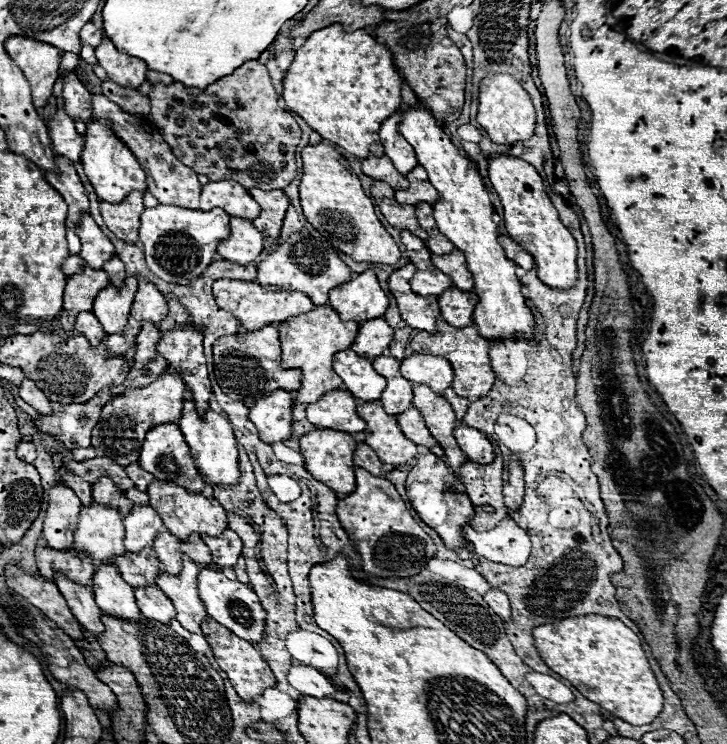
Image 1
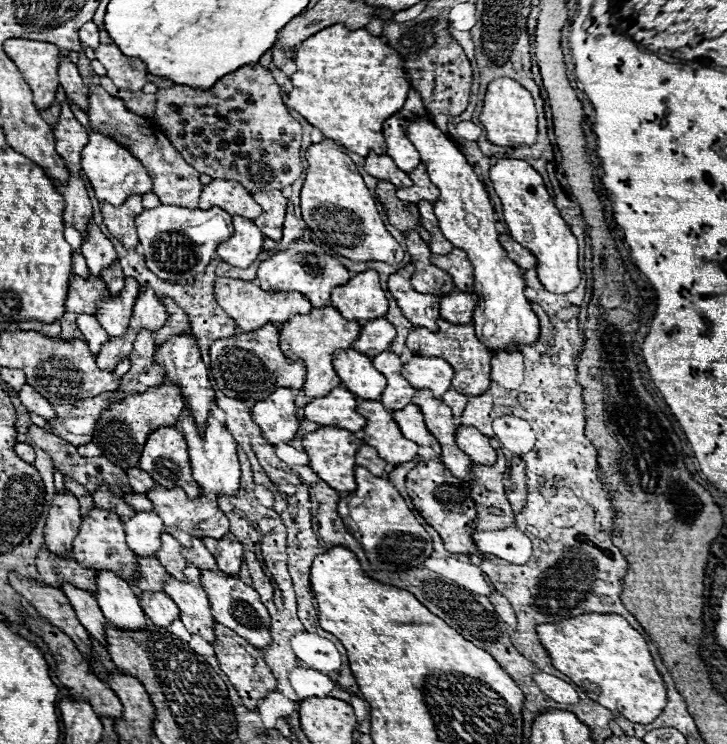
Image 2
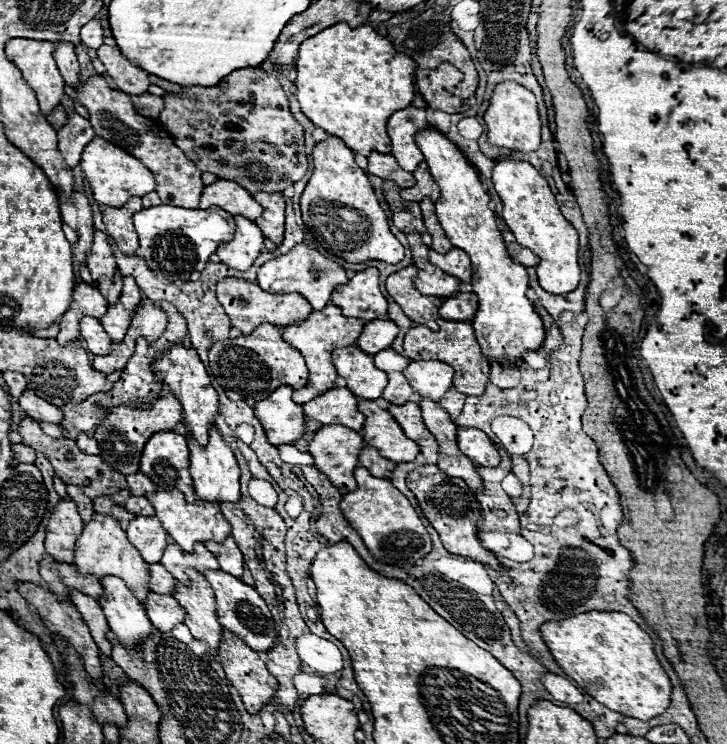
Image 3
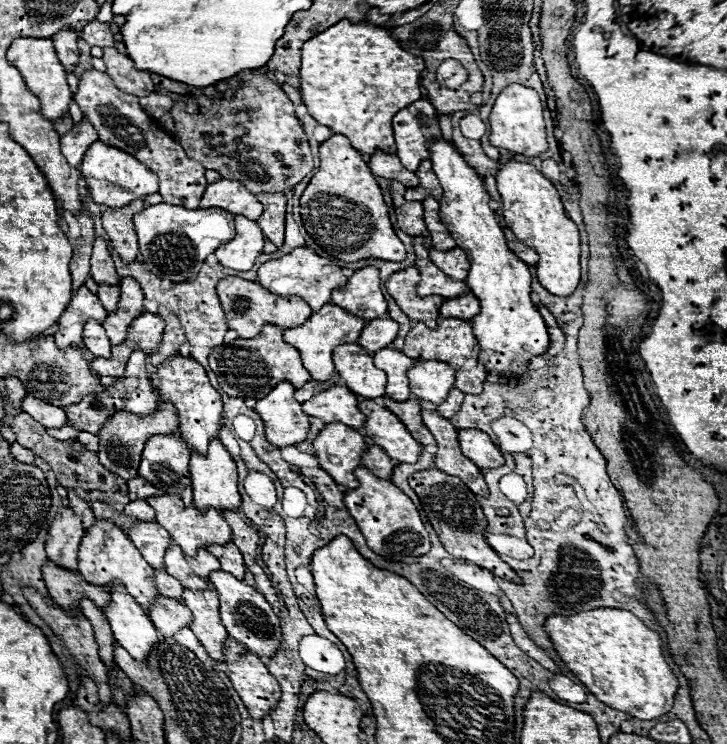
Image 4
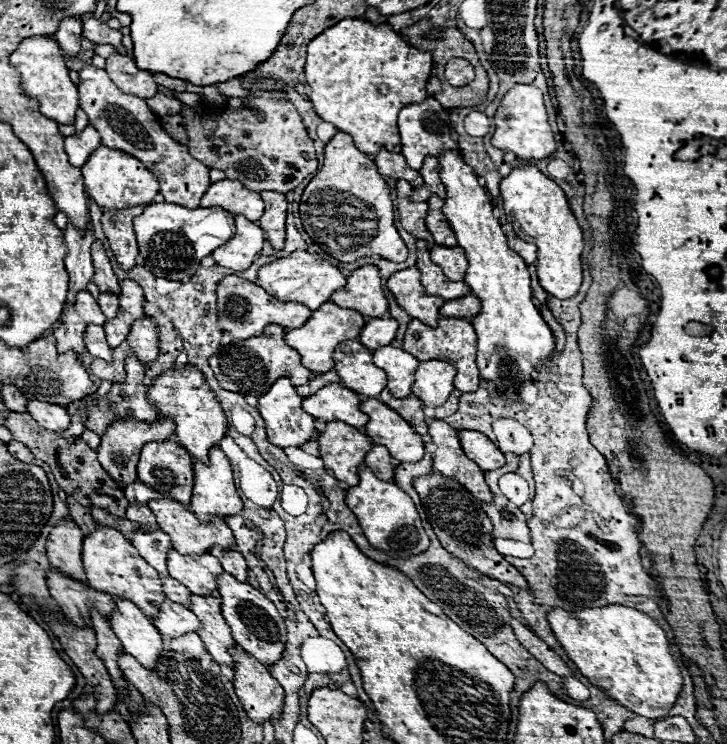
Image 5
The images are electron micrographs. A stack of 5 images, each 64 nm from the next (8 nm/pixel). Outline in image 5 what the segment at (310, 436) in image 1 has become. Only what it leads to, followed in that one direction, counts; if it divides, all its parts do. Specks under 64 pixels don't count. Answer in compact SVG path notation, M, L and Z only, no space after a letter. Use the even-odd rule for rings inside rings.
M328 422L324 432L318 436L318 450L324 468L332 470L334 478L348 486L358 484L358 470L370 448L372 442L368 442L358 428L344 422Z

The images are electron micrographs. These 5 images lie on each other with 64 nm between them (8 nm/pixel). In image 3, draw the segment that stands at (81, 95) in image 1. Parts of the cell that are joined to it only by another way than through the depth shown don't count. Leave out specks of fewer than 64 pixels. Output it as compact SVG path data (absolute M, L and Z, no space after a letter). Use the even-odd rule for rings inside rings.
M56 44L56 52L54 58L58 62L58 70L66 82L66 86L78 88L80 86L80 78L78 78L78 60L74 54L74 48L70 44Z

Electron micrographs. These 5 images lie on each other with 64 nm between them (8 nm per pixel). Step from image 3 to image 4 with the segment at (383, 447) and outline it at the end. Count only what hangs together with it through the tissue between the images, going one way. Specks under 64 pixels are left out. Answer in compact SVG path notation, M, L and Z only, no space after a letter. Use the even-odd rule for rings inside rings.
M362 400L360 412L366 414L366 442L380 446L392 460L400 464L414 464L422 454L422 446L408 434L404 424L374 400Z

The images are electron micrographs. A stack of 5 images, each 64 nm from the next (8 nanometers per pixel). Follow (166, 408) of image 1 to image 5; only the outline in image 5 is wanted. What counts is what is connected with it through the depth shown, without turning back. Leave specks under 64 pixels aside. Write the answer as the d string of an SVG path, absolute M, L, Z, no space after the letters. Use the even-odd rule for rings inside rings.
M162 414L154 420L154 422L140 422L140 420L116 420L112 422L104 436L102 436L102 442L100 442L100 448L98 448L98 460L100 464L104 466L104 470L108 470L108 474L112 478L116 478L118 482L122 482L124 486L126 484L132 484L138 480L136 476L136 464L138 464L138 458L140 458L140 450L144 444L148 444L150 440L152 442L160 442L160 440L166 440L174 434L174 420L172 418L164 418Z

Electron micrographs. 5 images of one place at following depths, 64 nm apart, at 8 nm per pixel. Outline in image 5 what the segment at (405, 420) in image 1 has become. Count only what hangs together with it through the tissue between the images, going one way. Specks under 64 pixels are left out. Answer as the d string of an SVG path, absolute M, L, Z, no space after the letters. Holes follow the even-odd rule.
M384 390L380 394L380 400L390 406L392 410L396 410L412 428L414 432L424 440L424 442L432 442L430 434L428 434L428 426L424 422L424 412L422 412L422 402L418 398L406 396L406 398L394 398L388 390Z

